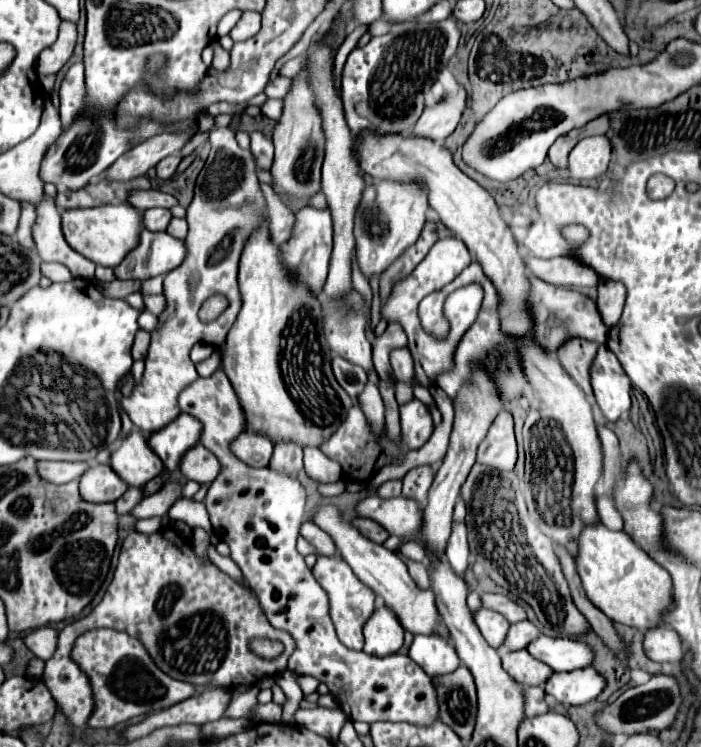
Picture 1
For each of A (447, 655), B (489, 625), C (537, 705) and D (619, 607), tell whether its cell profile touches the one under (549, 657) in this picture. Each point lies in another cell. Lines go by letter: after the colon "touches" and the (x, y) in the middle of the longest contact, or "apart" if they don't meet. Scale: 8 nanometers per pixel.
A: apart
B: apart
C: apart
D: apart

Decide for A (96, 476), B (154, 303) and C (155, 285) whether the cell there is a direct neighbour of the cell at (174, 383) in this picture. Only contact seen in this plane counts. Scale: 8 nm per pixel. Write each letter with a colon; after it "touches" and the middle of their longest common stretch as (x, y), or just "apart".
A: apart
B: touches (166, 305)
C: touches (162, 284)

